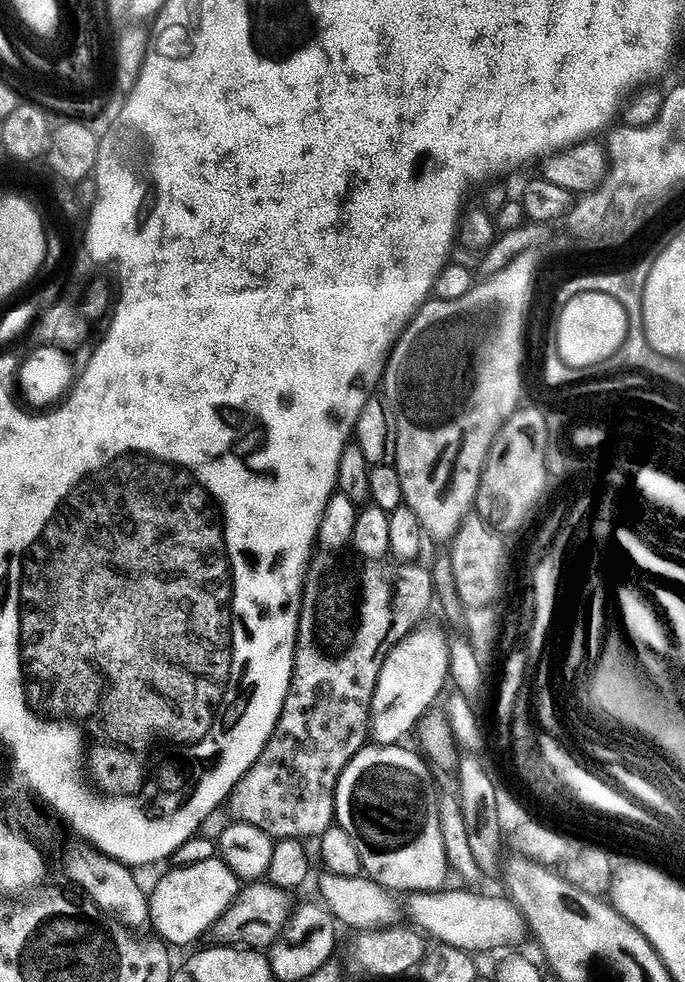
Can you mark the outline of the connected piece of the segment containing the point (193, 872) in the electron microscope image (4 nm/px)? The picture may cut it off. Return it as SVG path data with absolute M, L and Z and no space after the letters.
M223 859L204 860L201 864L192 864L189 868L176 868L169 876L164 876L156 884L156 889L151 889L148 902L148 915L151 927L156 927L155 935L169 946L175 944L192 944L195 940L206 937L213 931L216 923L230 910L236 897L242 889L242 882L227 867Z

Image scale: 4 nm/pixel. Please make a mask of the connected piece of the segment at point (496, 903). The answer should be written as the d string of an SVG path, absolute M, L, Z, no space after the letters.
M462 890L417 895L418 902L411 906L410 912L429 937L434 936L444 942L443 945L469 954L490 952L503 945L514 946L523 942L524 915L517 905L500 898L486 898L472 893L475 892L472 890Z

